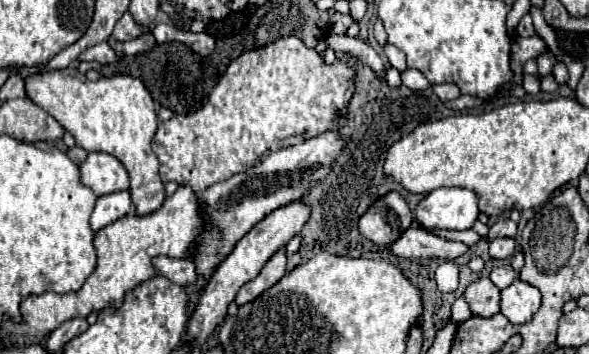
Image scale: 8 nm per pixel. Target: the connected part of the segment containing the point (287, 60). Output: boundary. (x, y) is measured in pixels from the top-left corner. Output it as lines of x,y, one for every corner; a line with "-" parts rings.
282,37
266,47
242,53
228,65
200,111
174,115
174,119
160,123
152,141
152,151
160,161
162,181
176,181
178,185
188,185
194,193
202,193
206,187
258,165
272,151
298,145
318,133
334,129
336,111
348,107
354,95
354,77
356,73
348,63
336,59
334,65
326,65
322,55
306,47
298,37

